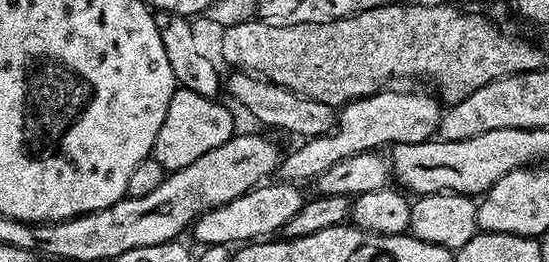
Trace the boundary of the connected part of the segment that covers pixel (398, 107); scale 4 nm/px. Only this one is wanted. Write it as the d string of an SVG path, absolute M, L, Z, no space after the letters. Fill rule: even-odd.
M383 88L377 94L361 98L355 102L348 102L338 110L338 124L331 134L319 138L305 139L290 155L279 161L276 171L277 177L283 182L306 184L306 181L317 180L320 172L328 172L332 164L340 164L340 160L348 160L348 156L356 156L367 152L378 152L395 144L416 144L431 141L438 133L438 122L442 119L443 107L433 93L413 94L410 90L394 90Z

